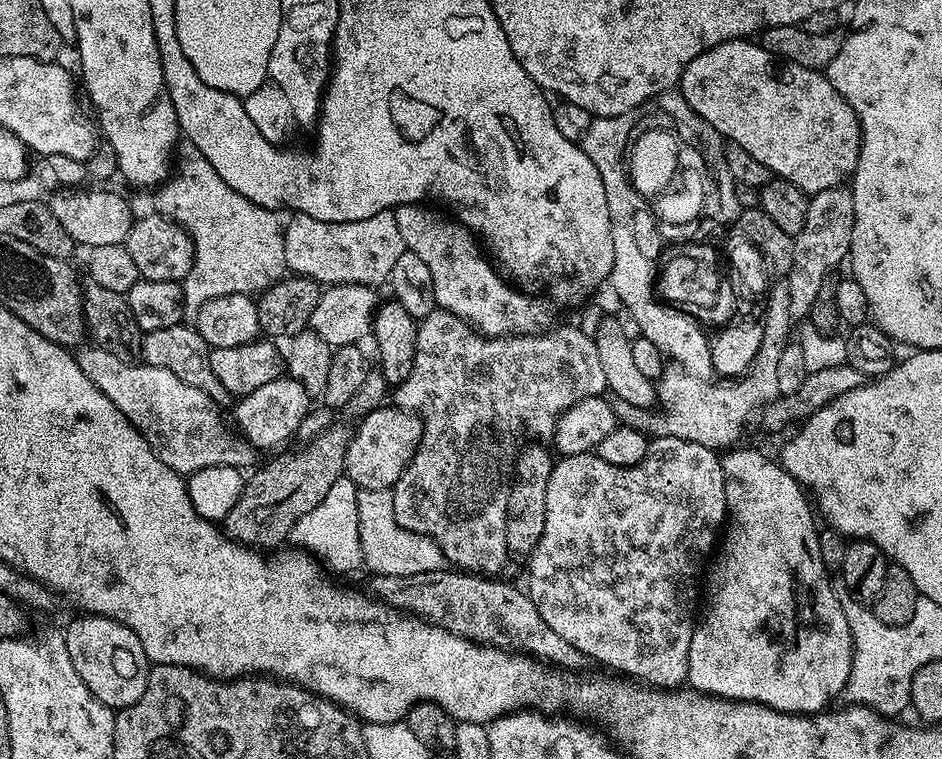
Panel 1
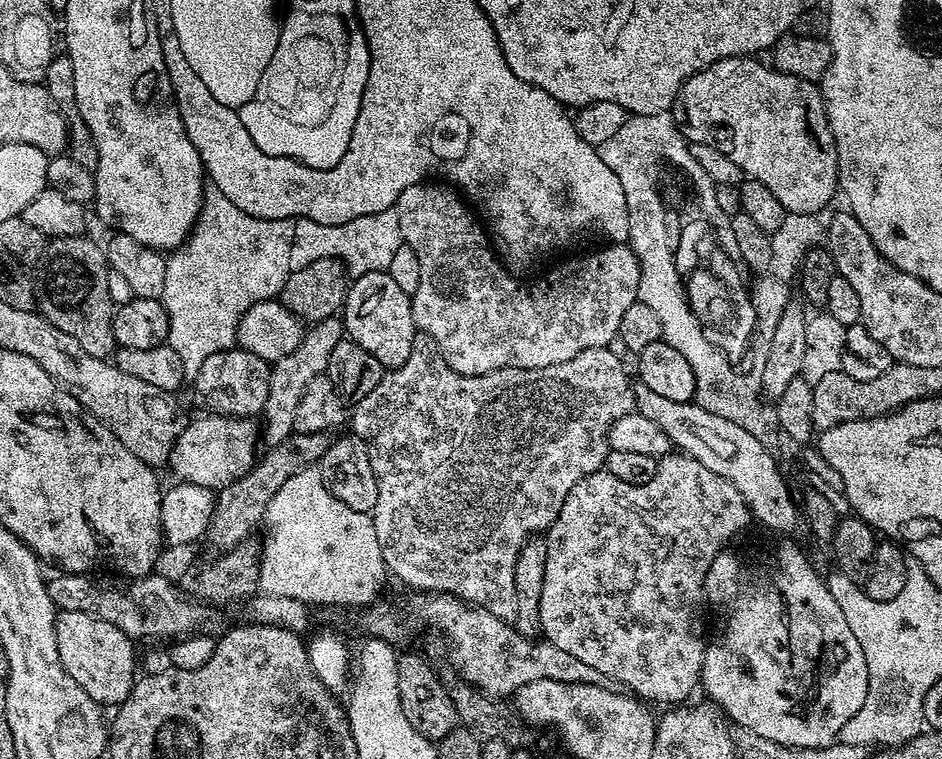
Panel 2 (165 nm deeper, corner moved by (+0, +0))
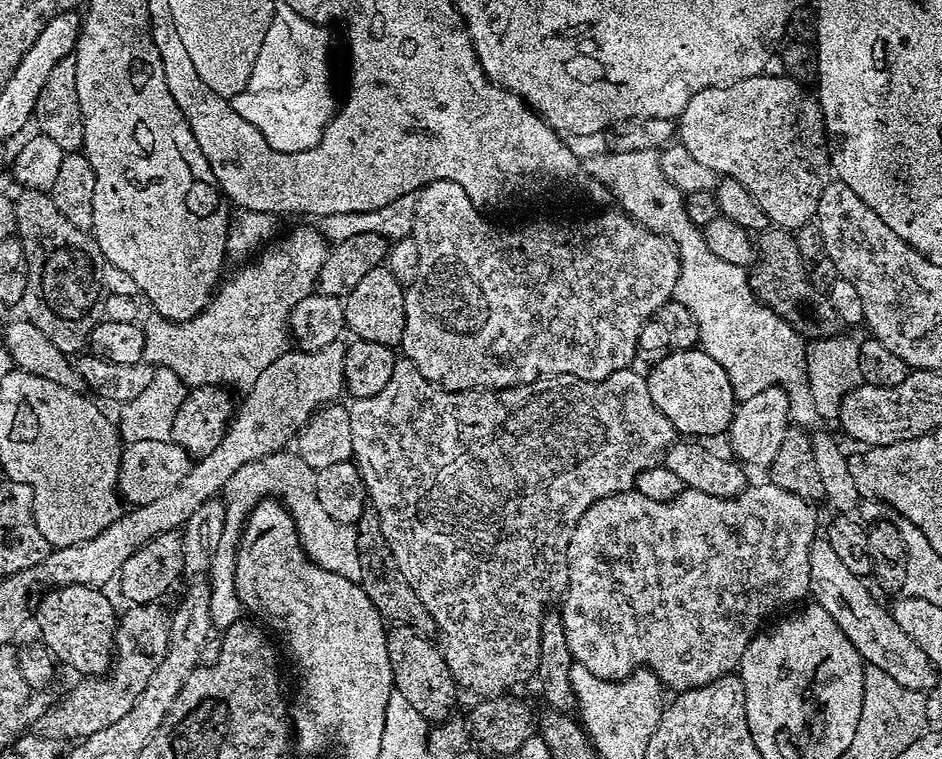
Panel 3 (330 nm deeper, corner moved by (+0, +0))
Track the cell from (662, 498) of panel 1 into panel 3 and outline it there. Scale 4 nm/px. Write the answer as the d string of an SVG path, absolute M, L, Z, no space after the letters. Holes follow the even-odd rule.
M770 482L763 483L753 483L743 492L730 498L718 498L714 494L702 494L702 490L685 488L674 499L662 502L642 498L634 490L595 500L578 518L578 522L572 528L572 537L568 539L568 588L559 605L561 608L558 608L560 621L564 623L566 646L569 647L573 661L602 680L625 680L637 670L647 670L665 689L673 688L673 693L676 694L698 686L706 686L722 676L729 675L752 637L761 631L763 624L760 623L775 608L780 608L783 604L792 604L795 600L809 595L808 558L818 536L816 512L807 504L809 501L805 497L790 494Z

